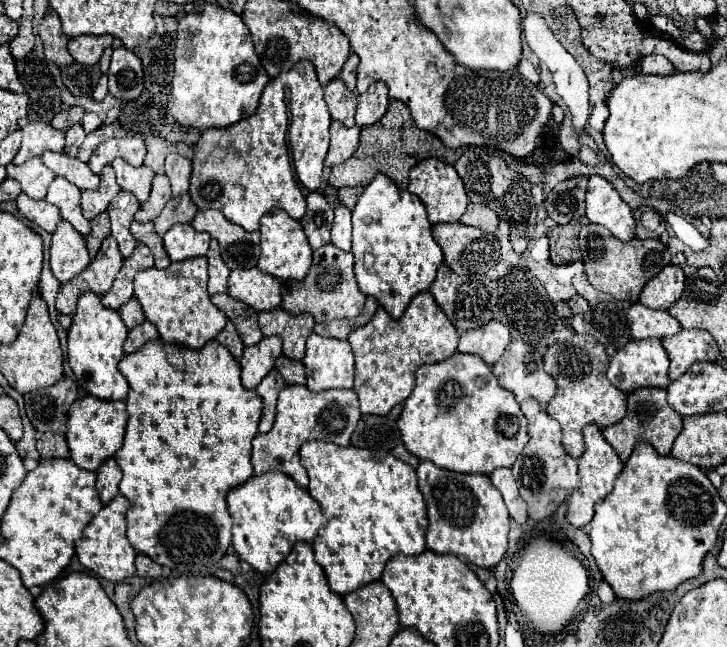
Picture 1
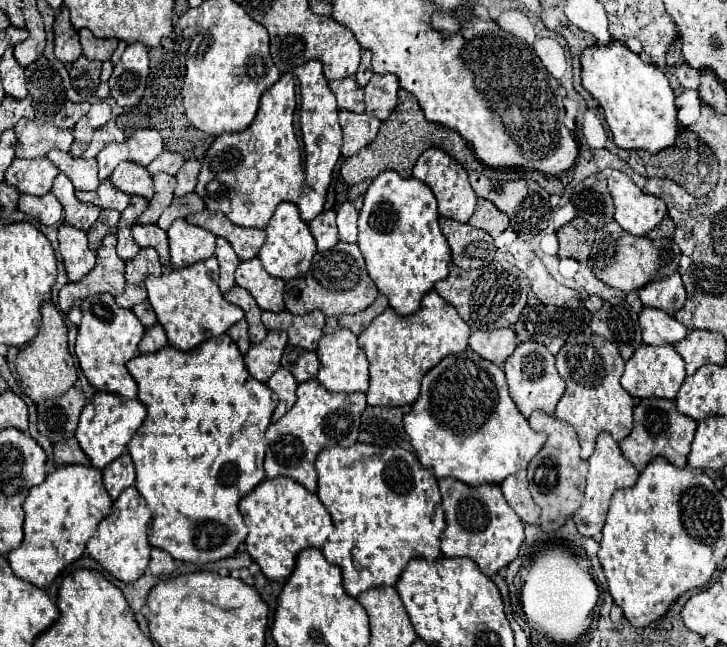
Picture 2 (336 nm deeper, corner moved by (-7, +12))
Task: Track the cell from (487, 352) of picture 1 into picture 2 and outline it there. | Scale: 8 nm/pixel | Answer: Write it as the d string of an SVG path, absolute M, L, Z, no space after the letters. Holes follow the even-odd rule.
M499 328L493 332L473 332L469 346L485 360L491 360L497 366L503 366L509 354L517 348L517 336L511 328Z

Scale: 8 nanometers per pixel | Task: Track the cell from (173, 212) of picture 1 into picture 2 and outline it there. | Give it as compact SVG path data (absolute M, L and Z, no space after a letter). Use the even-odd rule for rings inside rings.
M189 194L189 196L183 196L183 198L173 198L171 206L163 212L163 216L159 218L157 224L159 224L161 230L167 230L175 220L187 218L189 214L195 214L195 212L201 212L201 210L205 210L205 204L197 194Z

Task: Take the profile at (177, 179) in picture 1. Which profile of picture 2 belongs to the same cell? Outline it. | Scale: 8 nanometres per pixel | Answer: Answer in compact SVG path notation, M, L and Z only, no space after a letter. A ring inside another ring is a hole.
M187 160L179 174L177 174L177 188L175 188L175 196L185 196L191 194L195 190L197 184L197 176L199 176L199 168L201 164L197 160Z

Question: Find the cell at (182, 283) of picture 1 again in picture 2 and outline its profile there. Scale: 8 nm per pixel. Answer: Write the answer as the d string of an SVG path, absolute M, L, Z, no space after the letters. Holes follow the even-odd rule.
M207 258L181 270L169 270L161 276L149 276L149 280L145 282L149 302L173 348L187 352L209 338L221 336L227 328L231 328L245 316L241 308L237 308L235 304L227 302L221 296L217 280L219 280L217 258Z

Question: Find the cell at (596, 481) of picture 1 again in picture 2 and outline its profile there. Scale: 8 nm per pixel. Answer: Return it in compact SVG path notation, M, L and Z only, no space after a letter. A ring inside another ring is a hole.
M607 432L601 436L597 436L597 446L593 456L589 458L589 474L587 474L587 490L585 490L585 502L579 506L579 510L575 512L573 520L577 526L577 532L585 538L593 538L593 540L601 540L601 530L605 524L605 516L607 516L607 508L611 502L611 496L615 490L619 488L631 488L639 478L639 472L633 468L633 464L629 464L625 460L625 456L619 450L619 444L613 440L613 436L609 436Z

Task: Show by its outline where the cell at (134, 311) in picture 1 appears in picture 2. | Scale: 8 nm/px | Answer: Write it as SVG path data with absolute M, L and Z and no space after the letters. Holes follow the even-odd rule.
M143 302L141 306L135 306L133 308L133 314L141 320L141 324L145 328L149 328L149 326L153 326L157 322L157 316L155 316L155 312L153 312L153 308L151 308L149 302Z

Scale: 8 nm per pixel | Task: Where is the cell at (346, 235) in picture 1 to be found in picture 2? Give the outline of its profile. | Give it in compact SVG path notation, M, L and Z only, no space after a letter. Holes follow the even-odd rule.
M345 202L337 212L337 226L339 226L339 240L343 242L357 242L357 216L359 212L351 202Z

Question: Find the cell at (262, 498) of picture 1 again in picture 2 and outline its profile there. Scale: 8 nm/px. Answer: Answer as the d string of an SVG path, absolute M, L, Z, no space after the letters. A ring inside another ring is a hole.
M289 478L261 482L241 500L239 510L249 528L249 536L245 540L247 552L261 566L265 578L275 582L283 582L291 576L301 550L321 548L333 532L331 516L317 494L301 488L301 484Z

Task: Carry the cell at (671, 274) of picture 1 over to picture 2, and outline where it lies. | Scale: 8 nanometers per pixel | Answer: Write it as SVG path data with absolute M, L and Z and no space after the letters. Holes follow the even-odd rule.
M673 274L665 280L647 284L639 290L639 298L645 308L659 308L669 316L675 316L675 312L685 306L685 288L681 276Z

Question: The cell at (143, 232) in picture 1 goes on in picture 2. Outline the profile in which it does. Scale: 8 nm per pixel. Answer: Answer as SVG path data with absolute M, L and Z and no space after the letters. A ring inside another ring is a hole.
M135 224L133 228L133 238L139 244L139 248L155 248L159 252L159 260L163 266L169 266L169 244L167 244L167 232L161 230L157 224L141 226Z

